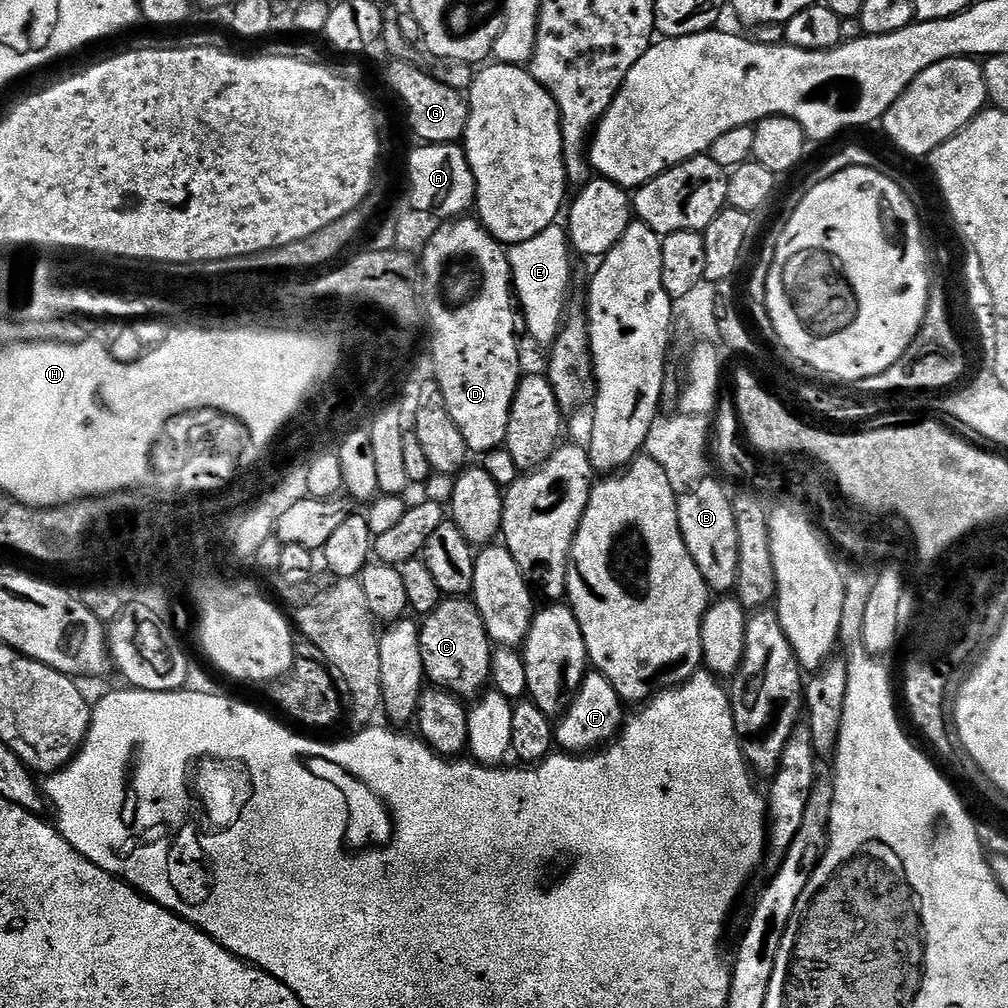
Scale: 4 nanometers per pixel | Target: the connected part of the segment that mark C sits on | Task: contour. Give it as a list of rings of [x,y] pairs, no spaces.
[[[468,598],[441,599],[437,608],[423,617],[419,627],[425,677],[435,687],[456,697],[479,697],[489,687],[492,679],[494,645],[488,638],[482,614],[478,614],[475,603]]]

